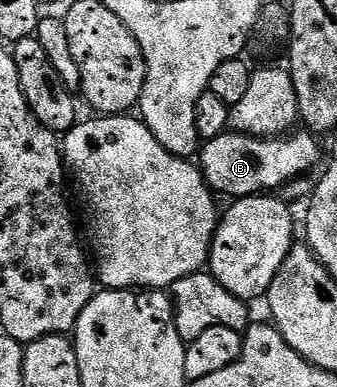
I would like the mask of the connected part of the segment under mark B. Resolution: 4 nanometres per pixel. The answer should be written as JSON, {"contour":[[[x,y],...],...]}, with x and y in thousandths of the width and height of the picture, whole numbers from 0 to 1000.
{"contour":[[[677,339],[644,359],[605,367],[591,393],[591,429],[614,478],[647,506],[680,504],[677,512],[706,514],[816,494],[884,465],[947,411],[944,362],[926,346],[896,341],[861,346],[852,357],[801,359]]]}

